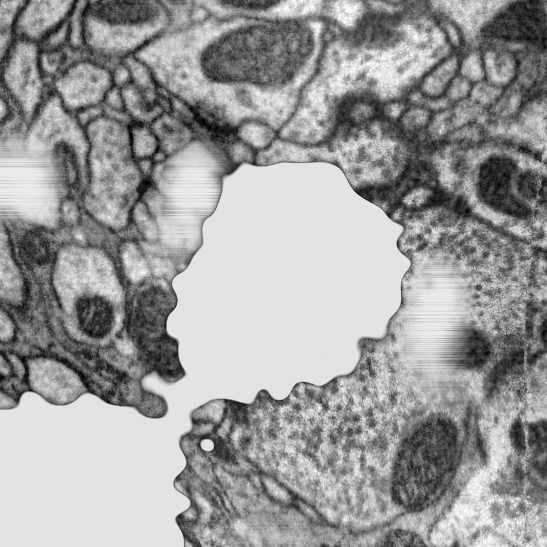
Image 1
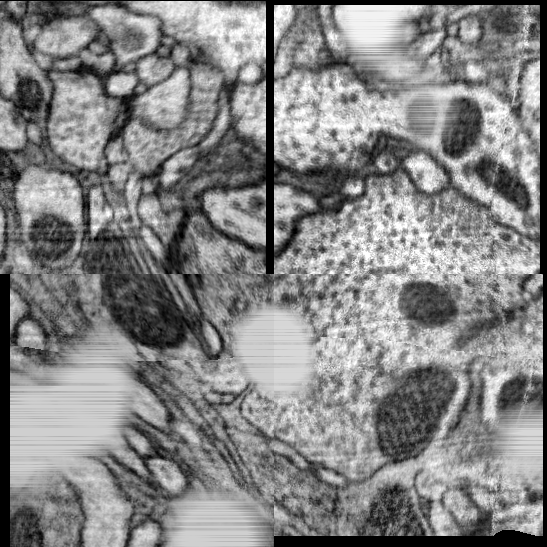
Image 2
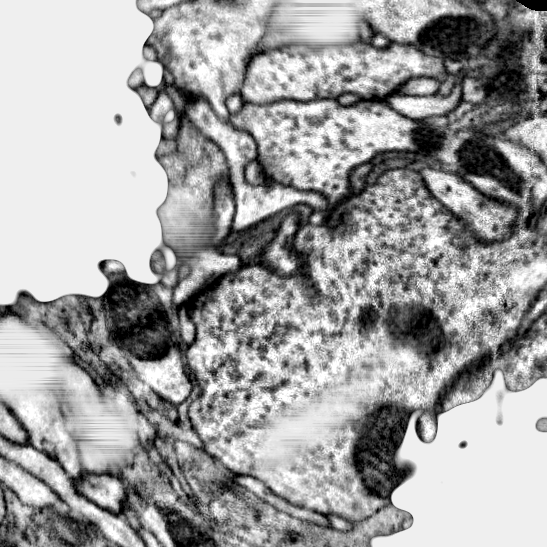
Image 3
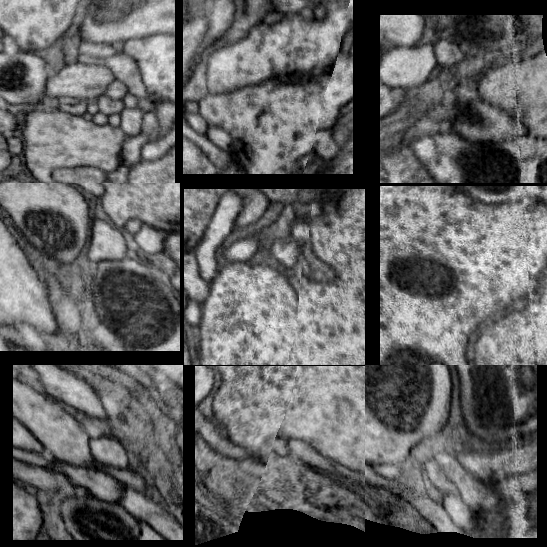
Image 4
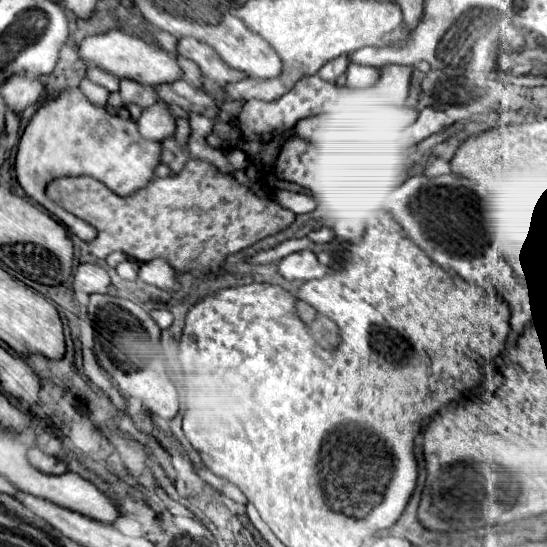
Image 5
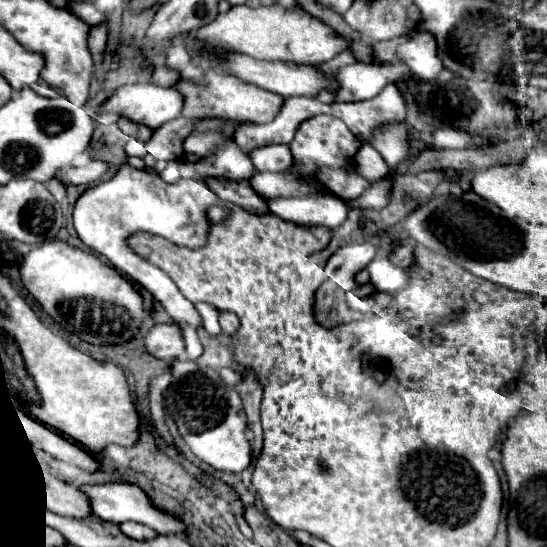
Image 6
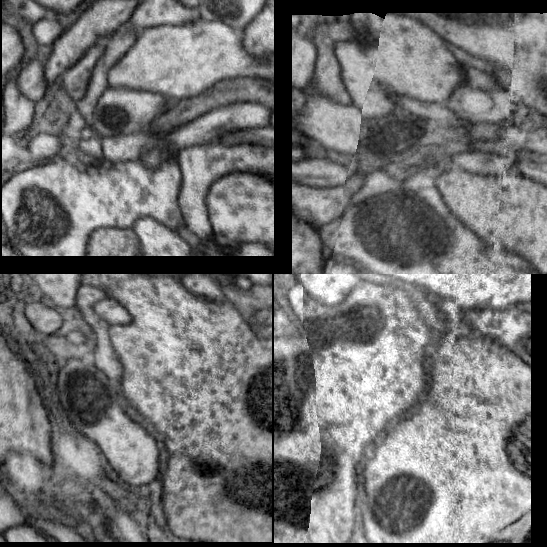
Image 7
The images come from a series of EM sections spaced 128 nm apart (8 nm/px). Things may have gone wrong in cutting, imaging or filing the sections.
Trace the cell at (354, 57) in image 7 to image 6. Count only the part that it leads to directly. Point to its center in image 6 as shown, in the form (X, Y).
(419, 52)

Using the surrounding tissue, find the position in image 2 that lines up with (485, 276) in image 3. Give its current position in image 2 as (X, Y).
(472, 264)

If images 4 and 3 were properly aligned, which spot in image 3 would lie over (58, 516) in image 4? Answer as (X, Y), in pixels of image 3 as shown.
(16, 509)

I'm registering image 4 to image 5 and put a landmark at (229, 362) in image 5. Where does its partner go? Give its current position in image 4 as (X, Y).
(252, 345)

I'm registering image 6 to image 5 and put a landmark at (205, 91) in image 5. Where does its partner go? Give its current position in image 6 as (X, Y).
(197, 113)

